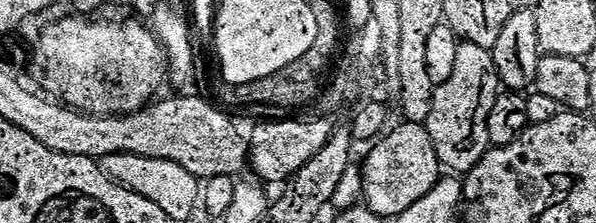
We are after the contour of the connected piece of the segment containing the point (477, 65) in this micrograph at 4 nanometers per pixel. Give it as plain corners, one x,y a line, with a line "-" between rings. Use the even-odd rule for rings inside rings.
463,41
457,46
451,79
434,88
432,111
425,126
438,160
452,172
468,174
482,161
491,147
489,115
501,91
496,71
497,65
490,50
-
449,145
453,145
453,153
449,153
-
457,145
461,145
461,149
457,149

